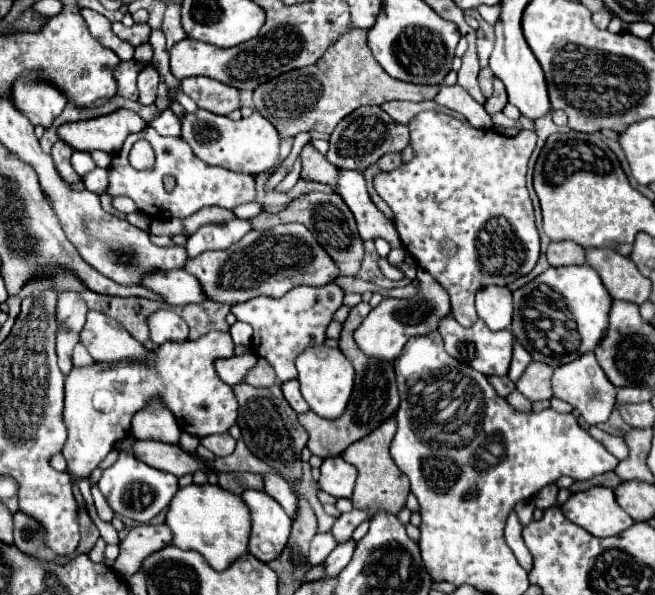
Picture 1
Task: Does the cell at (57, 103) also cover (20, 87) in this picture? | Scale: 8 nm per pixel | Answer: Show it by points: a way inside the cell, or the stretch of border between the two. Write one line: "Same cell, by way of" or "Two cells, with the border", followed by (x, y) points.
Same cell, by way of (48, 97)

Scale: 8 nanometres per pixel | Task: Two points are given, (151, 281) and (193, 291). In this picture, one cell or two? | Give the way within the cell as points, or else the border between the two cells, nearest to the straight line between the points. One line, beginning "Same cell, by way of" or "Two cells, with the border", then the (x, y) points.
Same cell, by way of (172, 283)

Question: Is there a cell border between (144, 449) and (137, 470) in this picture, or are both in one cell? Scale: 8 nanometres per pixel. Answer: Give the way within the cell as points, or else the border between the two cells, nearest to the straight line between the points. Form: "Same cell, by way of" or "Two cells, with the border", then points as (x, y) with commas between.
Two cells, with the border (119, 454), (122, 452), (131, 454), (133, 457), (144, 461), (149, 467), (172, 473), (178, 478)

